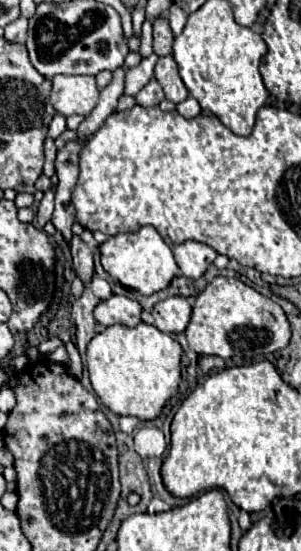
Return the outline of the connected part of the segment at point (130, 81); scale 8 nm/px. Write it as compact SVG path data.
M153 52L151 56L143 58L137 66L127 68L127 74L125 74L125 94L135 96L153 78L153 68L155 68L157 58L159 56Z

